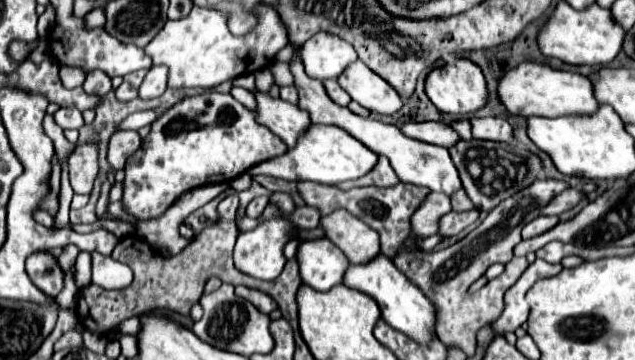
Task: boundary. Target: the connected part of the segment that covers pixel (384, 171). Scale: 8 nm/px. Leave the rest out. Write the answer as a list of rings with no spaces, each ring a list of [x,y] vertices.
[[[379,157],[375,171],[369,171],[369,175],[363,175],[363,179],[355,179],[349,183],[339,183],[339,189],[351,189],[351,187],[365,187],[365,185],[377,185],[377,187],[391,187],[393,183],[399,183],[395,171],[391,169],[389,161],[385,157]]]

